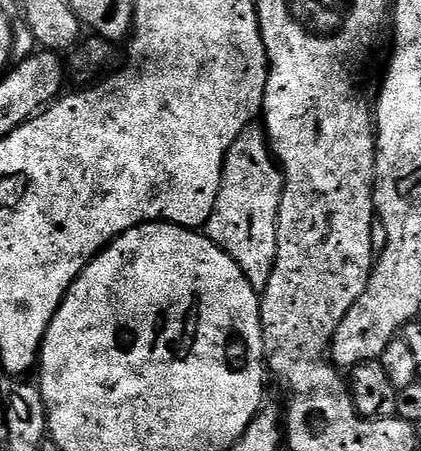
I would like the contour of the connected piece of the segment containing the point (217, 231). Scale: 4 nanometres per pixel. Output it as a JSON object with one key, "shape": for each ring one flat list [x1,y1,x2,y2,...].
{"shape":[[257,126,246,128,239,138,235,138,231,150,227,150,219,198,215,198,215,210,211,210,211,218,205,223,203,232,237,263,247,282,251,282,259,294,264,292,267,282,271,282,271,270,277,261,277,215,284,189,285,174,275,159,273,149,269,147,266,133]]}

